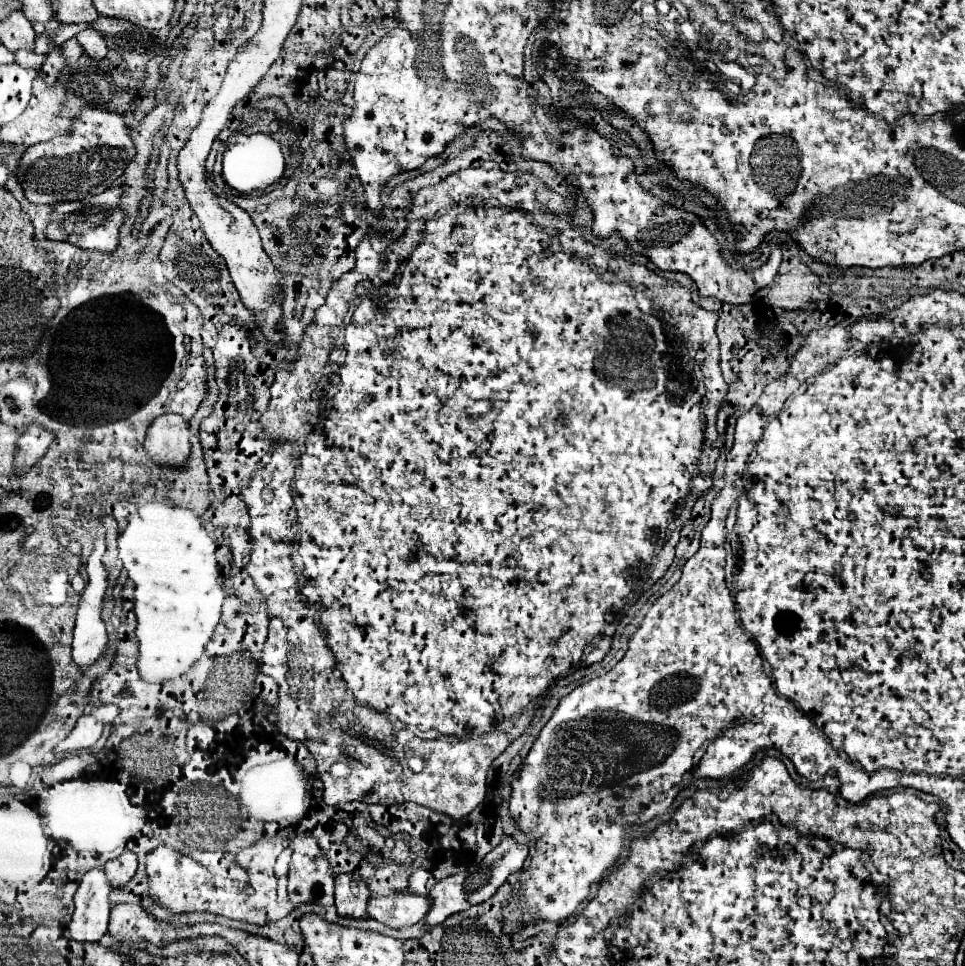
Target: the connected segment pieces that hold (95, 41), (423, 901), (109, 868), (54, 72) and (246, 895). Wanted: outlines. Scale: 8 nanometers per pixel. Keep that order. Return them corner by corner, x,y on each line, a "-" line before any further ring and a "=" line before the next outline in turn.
84,29
76,35
76,39
90,59
104,59
106,57
106,53
108,53
106,43
96,29
=
394,891
392,895
372,895
368,915
388,927
408,927
426,917
430,897
414,895
410,891
=
122,853
122,857
116,857
114,861
108,861
104,865
104,871
106,871
106,877
108,877
112,887
122,887
134,877
136,867
138,867
136,853
=
54,47
54,49
48,53
48,57
46,57
46,61
44,61
42,69
40,69
40,71
42,71
44,81
46,81
48,85
52,85
52,83
56,81
56,77
60,75
62,67
64,67
64,59
62,59
60,51
=
160,843
154,851
148,853
146,873
150,879
150,885
148,885
150,895
174,913
210,911
210,913
232,917
232,919
246,919
246,921
258,923
258,925
266,923
266,913
262,909
258,911
254,907
254,903
250,901
252,889
248,883
214,875
204,865
196,863
192,857
188,857
172,847
166,847
164,843

